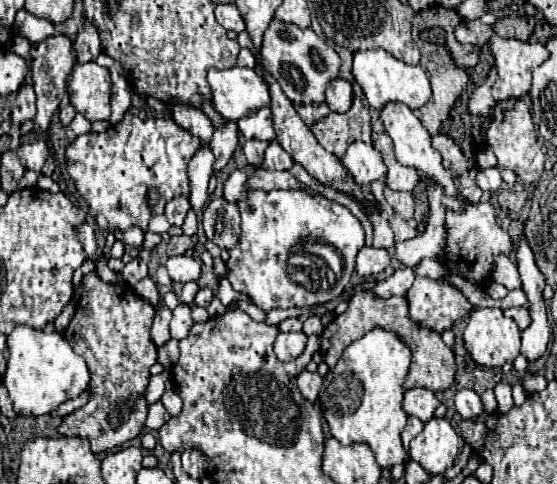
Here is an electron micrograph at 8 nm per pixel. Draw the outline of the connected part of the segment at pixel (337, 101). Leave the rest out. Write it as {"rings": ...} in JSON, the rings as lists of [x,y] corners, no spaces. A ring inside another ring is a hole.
{"rings":[[[343,79],[331,81],[325,95],[327,95],[327,105],[331,111],[347,113],[351,109],[353,93],[351,93],[351,85],[347,81],[343,81]]]}

